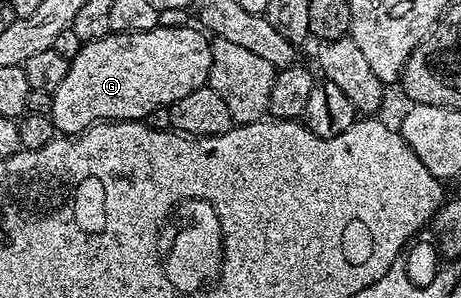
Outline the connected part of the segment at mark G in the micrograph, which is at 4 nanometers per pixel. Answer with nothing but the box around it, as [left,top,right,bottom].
[49,24,211,136]

